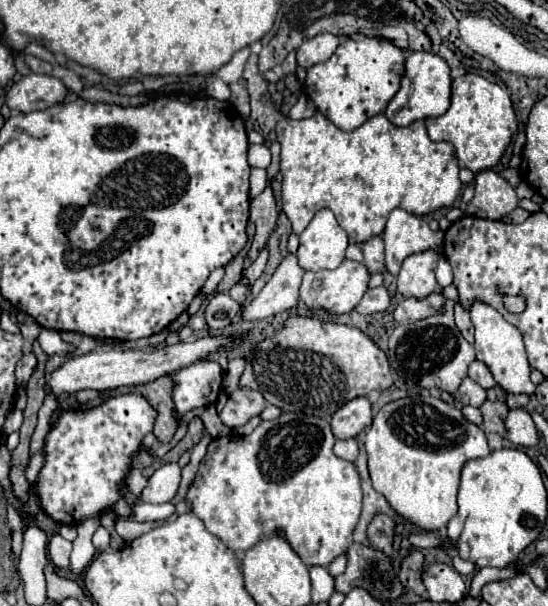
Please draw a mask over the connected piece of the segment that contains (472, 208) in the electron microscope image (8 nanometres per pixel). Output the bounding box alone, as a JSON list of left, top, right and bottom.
[465,170,519,220]

